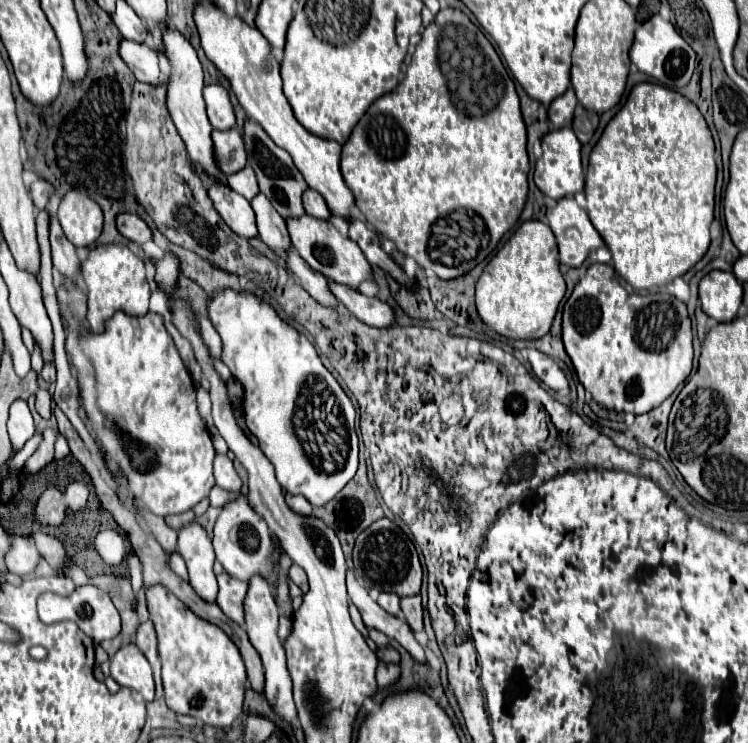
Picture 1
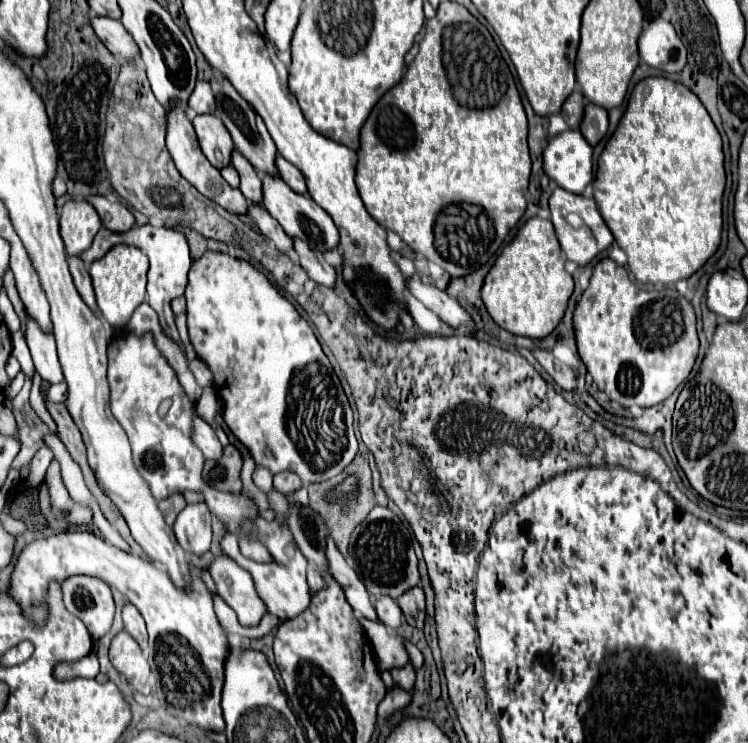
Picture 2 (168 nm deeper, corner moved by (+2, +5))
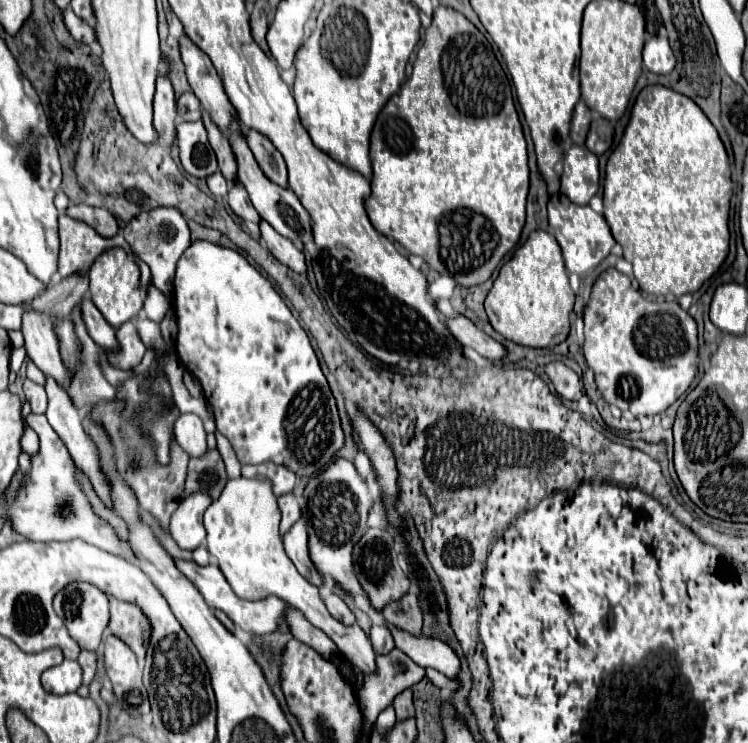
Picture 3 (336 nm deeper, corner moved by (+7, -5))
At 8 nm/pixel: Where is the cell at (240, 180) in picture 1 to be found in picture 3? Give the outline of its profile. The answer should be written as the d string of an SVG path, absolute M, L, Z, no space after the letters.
M215 172L213 176L209 176L209 178L207 178L207 186L209 186L209 190L211 190L215 196L227 196L227 192L229 192L227 180L221 176L221 172Z

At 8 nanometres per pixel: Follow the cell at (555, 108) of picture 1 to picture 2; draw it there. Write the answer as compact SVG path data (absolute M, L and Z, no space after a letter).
M574 90L570 94L570 98L564 102L560 114L570 128L574 128L574 130L580 128L580 122L584 118L584 96L582 96L580 90Z

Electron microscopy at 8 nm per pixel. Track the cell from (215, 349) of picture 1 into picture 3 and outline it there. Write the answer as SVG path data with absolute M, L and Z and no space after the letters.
M149 288L149 294L145 298L145 310L147 310L147 316L149 320L153 322L161 322L165 312L169 308L169 302L165 300L165 296L161 296L161 292L157 292L157 288Z

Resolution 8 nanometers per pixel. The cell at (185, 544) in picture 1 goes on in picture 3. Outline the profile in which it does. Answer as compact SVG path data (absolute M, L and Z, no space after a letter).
M197 492L197 496L187 496L185 500L181 500L169 524L171 536L179 544L179 548L191 552L205 544L207 532L203 526L203 514L209 504L209 496L201 496L201 492Z

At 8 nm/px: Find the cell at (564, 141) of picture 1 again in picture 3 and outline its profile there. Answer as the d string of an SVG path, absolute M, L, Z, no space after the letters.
M571 146L563 158L561 194L573 204L585 206L599 190L599 162L593 152L581 146Z

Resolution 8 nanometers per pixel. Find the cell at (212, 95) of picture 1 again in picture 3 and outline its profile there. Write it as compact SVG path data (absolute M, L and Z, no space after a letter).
M185 92L177 98L177 114L181 120L201 120L201 104L193 92Z

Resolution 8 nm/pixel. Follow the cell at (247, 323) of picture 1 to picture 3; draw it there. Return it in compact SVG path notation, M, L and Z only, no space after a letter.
M199 240L193 242L181 256L181 260L177 262L177 272L175 272L175 280L173 280L173 308L175 308L175 316L177 316L177 326L179 326L179 334L175 338L175 350L183 362L183 366L197 376L203 394L207 398L207 402L213 408L215 414L215 424L217 430L231 442L237 458L241 464L263 464L263 462L273 462L279 466L289 468L295 476L299 478L313 478L317 474L321 474L339 454L339 450L345 446L345 434L341 428L341 420L339 420L339 412L337 412L337 404L335 398L331 394L331 388L327 384L325 374L321 372L319 360L311 348L309 336L307 332L301 328L301 324L295 320L295 316L291 314L291 310L285 306L285 302L281 300L281 296L273 290L271 282L261 276L241 254L237 254L235 250L227 250L223 246L215 246L211 242Z

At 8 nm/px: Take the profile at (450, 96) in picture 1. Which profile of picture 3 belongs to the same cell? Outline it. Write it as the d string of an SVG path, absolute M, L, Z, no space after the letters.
M439 6L433 14L433 24L425 32L425 42L417 54L417 60L413 64L411 78L401 86L401 90L389 98L389 102L383 106L383 110L377 116L377 122L371 132L371 166L373 166L373 178L371 178L371 194L365 198L365 210L375 226L377 232L383 236L399 242L409 254L421 256L429 268L433 268L439 274L447 274L455 278L461 286L477 286L491 278L493 270L499 266L503 256L517 244L521 236L521 228L525 224L525 198L529 190L529 168L527 168L527 148L525 138L521 130L519 116L515 116L515 104L511 96L509 80L497 62L491 44L487 38L457 10Z

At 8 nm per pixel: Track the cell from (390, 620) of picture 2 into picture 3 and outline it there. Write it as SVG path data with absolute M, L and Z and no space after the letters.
M373 624L369 638L371 638L373 648L375 648L377 654L387 654L387 652L391 652L395 648L393 634L385 624Z

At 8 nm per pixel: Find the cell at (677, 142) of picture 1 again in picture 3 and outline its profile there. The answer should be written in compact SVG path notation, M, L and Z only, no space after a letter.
M645 86L633 108L631 108L631 118L629 124L625 128L625 134L619 142L619 146L613 150L613 154L607 160L605 166L605 184L603 184L603 216L611 228L611 234L615 238L617 244L621 244L623 248L623 258L627 262L633 264L633 274L635 280L639 282L641 290L645 294L655 294L655 296L665 296L665 294L687 294L687 292L695 292L701 288L701 284L705 280L709 280L717 268L723 264L727 252L729 252L729 228L727 228L727 220L729 220L729 200L731 200L731 170L729 170L729 160L727 160L727 152L723 148L723 142L715 130L715 126L707 120L707 116L703 114L703 110L687 96L673 92L665 86Z

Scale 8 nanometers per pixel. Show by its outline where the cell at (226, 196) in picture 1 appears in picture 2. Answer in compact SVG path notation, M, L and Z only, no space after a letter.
M174 102L174 108L166 110L166 148L168 148L176 168L180 170L180 174L188 182L192 182L192 186L198 192L202 192L206 198L214 200L216 204L220 204L222 208L226 208L232 214L246 214L248 212L248 202L246 202L244 194L240 190L230 188L224 182L224 178L220 176L220 172L214 166L210 166L206 156L202 154L202 150L198 146L198 140L196 140L196 134L194 134L194 128L192 128L192 122L188 118L188 108L182 106L182 102Z

